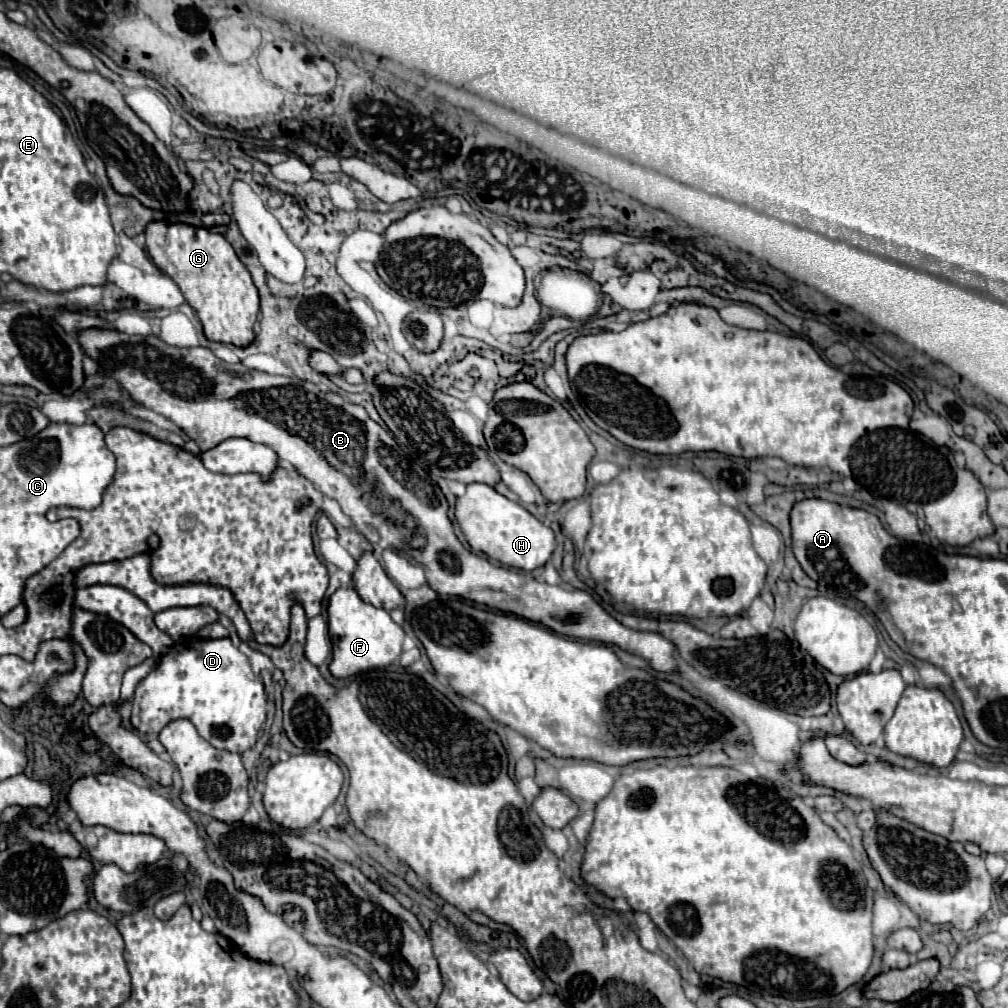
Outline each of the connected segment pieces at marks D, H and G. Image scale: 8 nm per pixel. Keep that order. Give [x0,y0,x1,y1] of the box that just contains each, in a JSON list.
[[131,638,267,754],[455,482,557,572],[145,222,259,348]]

